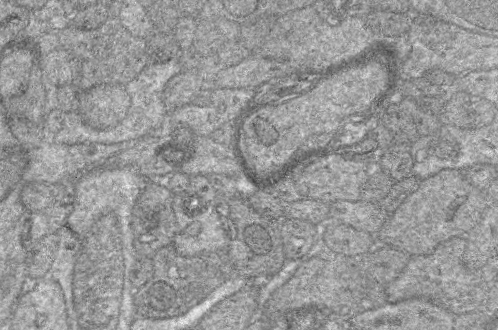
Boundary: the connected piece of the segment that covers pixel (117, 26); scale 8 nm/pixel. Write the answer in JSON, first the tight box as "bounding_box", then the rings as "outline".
{"bounding_box":[58,17,149,91],"outline":[[[108,17],[104,23],[91,30],[69,24],[58,37],[60,47],[73,52],[81,60],[81,72],[75,84],[82,91],[101,84],[124,86],[149,64],[146,54],[147,39],[133,36],[118,17]]]}

